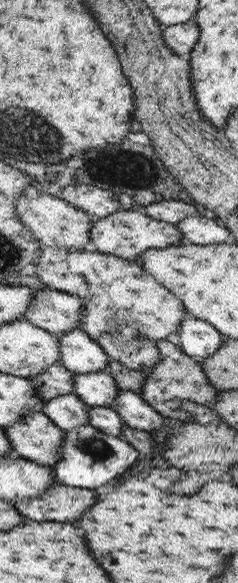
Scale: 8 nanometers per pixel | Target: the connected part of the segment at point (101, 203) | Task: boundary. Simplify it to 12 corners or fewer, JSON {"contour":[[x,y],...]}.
{"contour":[[94,185],[64,187],[64,197],[94,219],[118,211],[113,191]]}

